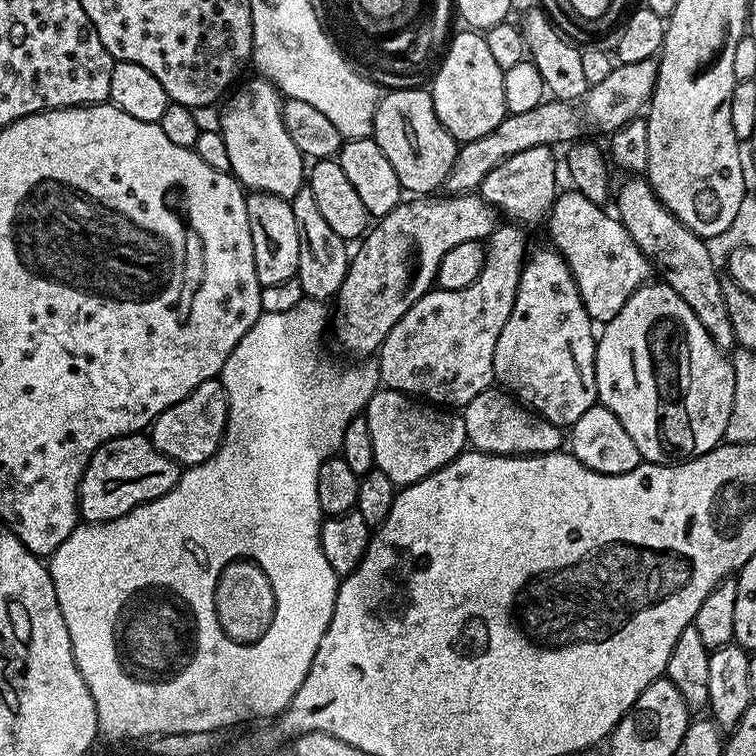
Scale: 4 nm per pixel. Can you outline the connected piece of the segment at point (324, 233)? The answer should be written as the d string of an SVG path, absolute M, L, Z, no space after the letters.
M306 186L299 188L290 203L294 210L294 222L298 226L298 270L299 280L305 297L310 300L328 302L339 293L342 282L346 278L346 270L350 263L350 248L334 229L326 223L318 210L318 202L314 202L314 194Z

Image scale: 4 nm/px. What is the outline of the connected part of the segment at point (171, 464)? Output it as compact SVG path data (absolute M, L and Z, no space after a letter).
M147 435L119 436L107 440L90 458L80 479L78 516L81 521L98 524L101 520L113 520L139 504L162 498L176 485L181 465L162 454Z

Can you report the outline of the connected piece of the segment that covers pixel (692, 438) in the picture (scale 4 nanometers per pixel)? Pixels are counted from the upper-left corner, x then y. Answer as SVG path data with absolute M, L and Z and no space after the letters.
M648 282L639 287L626 302L626 306L622 306L622 310L618 310L618 314L613 320L603 325L601 332L604 333L599 333L596 341L596 399L612 411L614 418L618 418L618 422L622 422L622 426L626 429L626 434L630 434L634 446L638 446L641 461L649 464L674 464L706 454L717 448L724 440L724 431L730 422L730 410L734 406L734 370L731 359L712 341L706 326L702 326L702 322L698 322L694 310L690 310L690 306L686 306L686 302L682 302L682 298L678 298L678 294L674 294L670 285L663 282L652 283Z

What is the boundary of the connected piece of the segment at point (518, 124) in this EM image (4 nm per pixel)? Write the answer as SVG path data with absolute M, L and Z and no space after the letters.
M548 98L545 99L543 104L534 106L534 110L525 110L522 114L505 115L504 120L498 122L498 126L494 126L494 130L490 130L490 134L486 134L477 140L461 143L456 153L452 172L448 175L446 181L447 191L452 194L475 193L483 185L484 179L490 174L490 170L494 170L494 166L498 166L506 158L510 158L522 150L530 150L534 146L557 146L556 144L562 143L563 140L575 141L579 137L576 135L580 132L580 116L572 108L575 107L571 103Z

